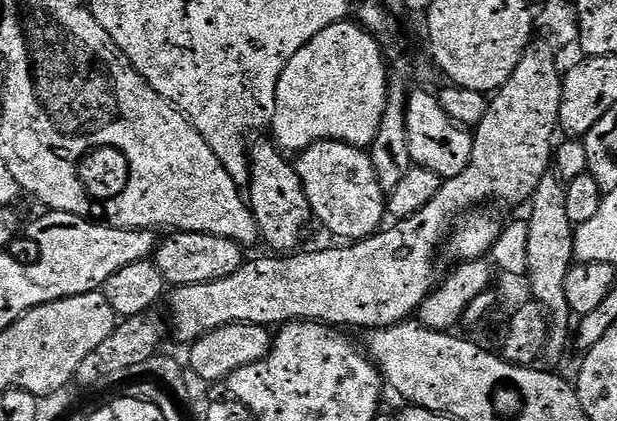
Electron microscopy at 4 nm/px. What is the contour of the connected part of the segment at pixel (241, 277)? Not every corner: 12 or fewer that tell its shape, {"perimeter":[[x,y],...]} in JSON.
{"perimeter":[[529,42],[438,196],[341,250],[177,286],[185,344],[245,322],[381,330],[436,289],[457,221],[527,203],[562,66]]}

